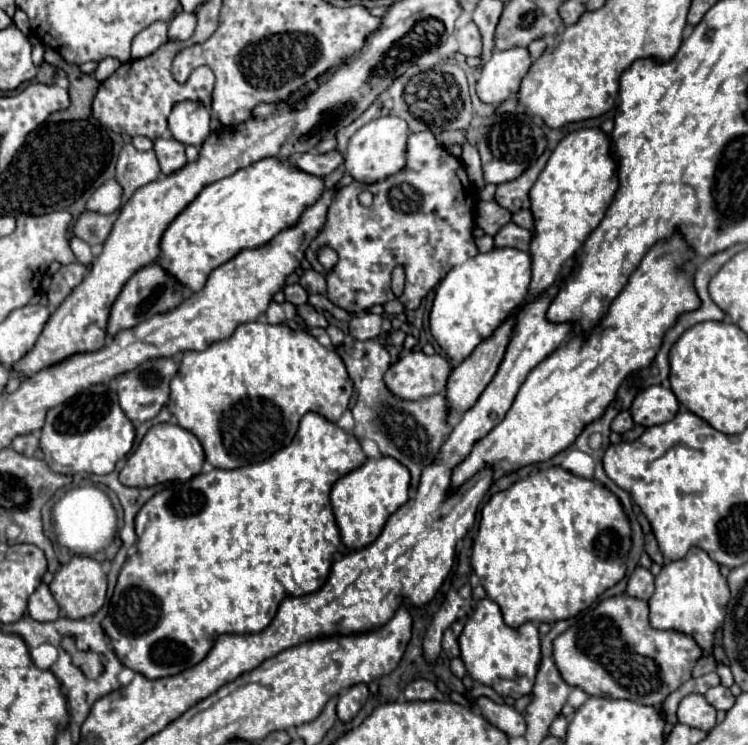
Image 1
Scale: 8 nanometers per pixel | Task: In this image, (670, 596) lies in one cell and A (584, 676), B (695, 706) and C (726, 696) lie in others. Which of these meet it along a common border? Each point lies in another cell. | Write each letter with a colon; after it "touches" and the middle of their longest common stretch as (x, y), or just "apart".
A: touches (673, 629)
B: apart
C: apart

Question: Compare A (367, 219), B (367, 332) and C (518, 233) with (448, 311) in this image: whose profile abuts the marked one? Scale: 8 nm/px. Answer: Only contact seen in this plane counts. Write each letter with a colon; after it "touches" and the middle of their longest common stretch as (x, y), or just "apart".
A: touches (455, 265)
B: apart
C: touches (512, 247)

